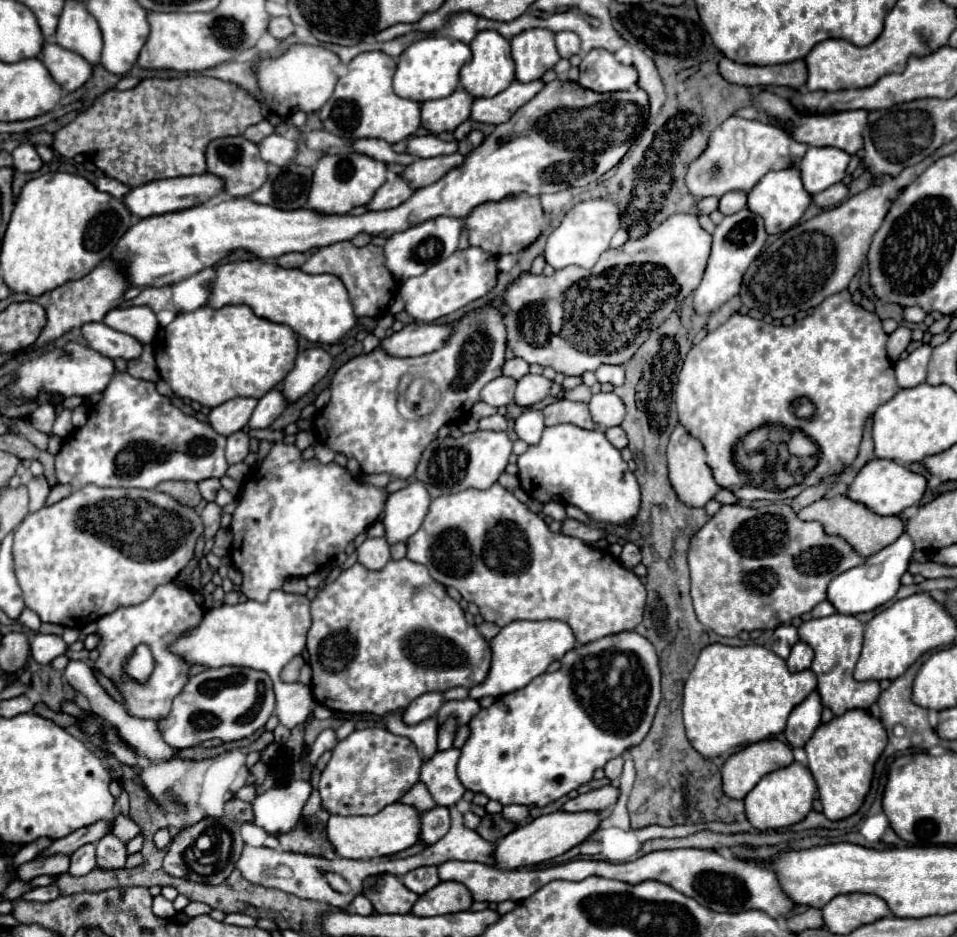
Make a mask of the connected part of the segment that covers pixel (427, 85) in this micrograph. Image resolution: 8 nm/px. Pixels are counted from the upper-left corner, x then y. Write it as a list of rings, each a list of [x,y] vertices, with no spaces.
[[[429,37],[411,43],[401,55],[393,79],[393,89],[399,97],[423,103],[429,99],[449,97],[459,83],[461,67],[471,59],[469,45],[451,37]]]

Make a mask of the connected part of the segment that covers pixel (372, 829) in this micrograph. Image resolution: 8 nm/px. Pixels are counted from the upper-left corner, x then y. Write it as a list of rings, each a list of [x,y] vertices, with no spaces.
[[[391,803],[371,817],[343,817],[331,815],[327,823],[327,837],[339,857],[345,859],[375,859],[399,853],[419,841],[419,815],[413,807]]]

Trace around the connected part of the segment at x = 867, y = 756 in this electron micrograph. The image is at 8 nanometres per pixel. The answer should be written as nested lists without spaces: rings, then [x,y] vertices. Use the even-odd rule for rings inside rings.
[[[851,709],[841,717],[833,717],[829,723],[819,725],[815,735],[805,743],[809,757],[809,769],[819,787],[819,799],[823,803],[823,815],[831,821],[851,817],[865,801],[873,769],[887,745],[887,731],[877,717],[863,709]]]

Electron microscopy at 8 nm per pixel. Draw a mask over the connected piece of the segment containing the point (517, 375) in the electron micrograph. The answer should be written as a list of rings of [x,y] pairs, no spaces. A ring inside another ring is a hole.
[[[517,357],[505,361],[505,365],[503,365],[503,375],[505,377],[511,377],[515,381],[519,381],[527,373],[529,373],[529,365],[523,359],[517,359]]]

